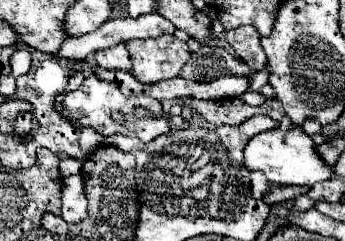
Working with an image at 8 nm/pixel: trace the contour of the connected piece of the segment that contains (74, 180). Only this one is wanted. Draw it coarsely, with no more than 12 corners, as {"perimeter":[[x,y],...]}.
{"perimeter":[[82,176],[62,180],[62,218],[86,218]]}

